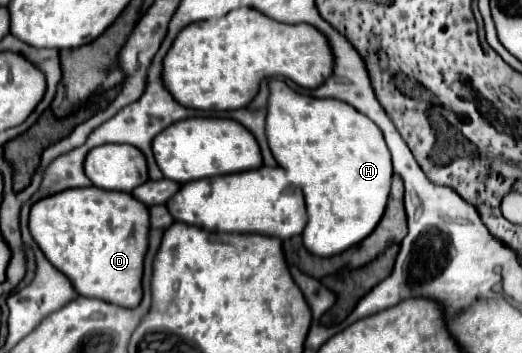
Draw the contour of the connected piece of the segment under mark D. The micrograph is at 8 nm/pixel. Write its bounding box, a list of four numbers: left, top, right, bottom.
[28,186,148,308]

